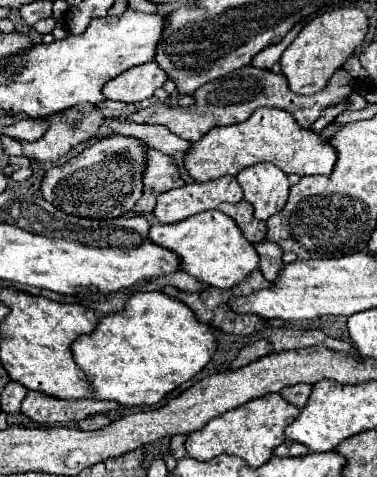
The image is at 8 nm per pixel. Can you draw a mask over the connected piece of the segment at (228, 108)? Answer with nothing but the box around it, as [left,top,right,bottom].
[125,64,355,142]

